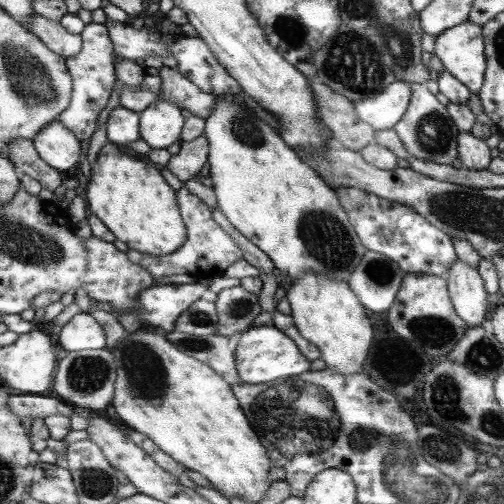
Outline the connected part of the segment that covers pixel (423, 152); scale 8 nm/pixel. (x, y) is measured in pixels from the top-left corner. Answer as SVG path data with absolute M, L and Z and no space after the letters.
M408 80L403 82L410 83L412 88L411 104L408 104L407 112L404 112L403 118L393 129L404 144L406 152L420 160L452 165L458 157L456 138L459 130L448 114L447 107L436 99L436 95L430 92L426 83Z

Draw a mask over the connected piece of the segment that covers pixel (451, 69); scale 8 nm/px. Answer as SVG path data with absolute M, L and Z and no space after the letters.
M467 21L438 35L432 52L453 77L474 94L482 90L486 79L485 40L482 38L482 27Z

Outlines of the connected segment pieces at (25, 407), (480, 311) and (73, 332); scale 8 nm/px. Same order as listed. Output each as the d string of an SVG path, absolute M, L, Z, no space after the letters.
M17 392L14 397L10 397L10 408L14 408L14 412L22 418L32 416L35 419L46 419L54 414L66 414L72 418L76 414L76 406L62 398Z
M456 258L445 278L455 311L469 328L487 326L488 291L478 268Z
M90 312L74 316L63 327L57 343L68 352L109 349L106 329Z

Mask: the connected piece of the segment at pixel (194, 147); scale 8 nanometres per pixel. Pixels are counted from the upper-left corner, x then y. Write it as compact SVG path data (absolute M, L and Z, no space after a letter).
M204 135L191 141L184 141L179 153L172 155L165 168L168 168L178 180L186 183L187 180L198 176L202 166L208 162L210 150Z

